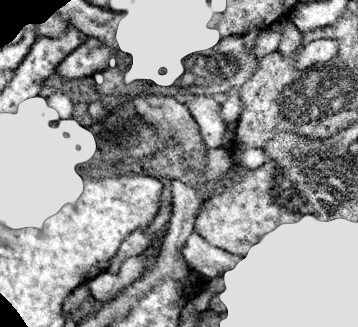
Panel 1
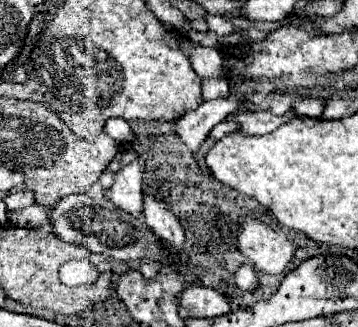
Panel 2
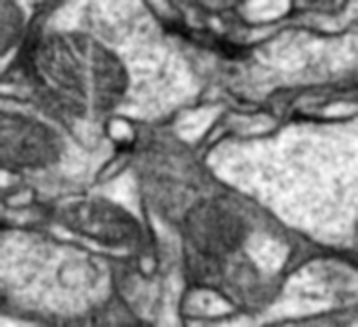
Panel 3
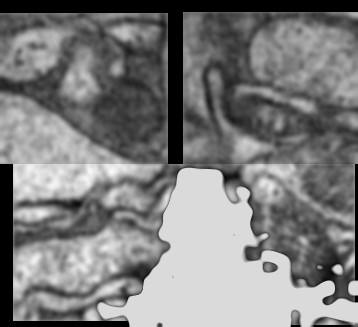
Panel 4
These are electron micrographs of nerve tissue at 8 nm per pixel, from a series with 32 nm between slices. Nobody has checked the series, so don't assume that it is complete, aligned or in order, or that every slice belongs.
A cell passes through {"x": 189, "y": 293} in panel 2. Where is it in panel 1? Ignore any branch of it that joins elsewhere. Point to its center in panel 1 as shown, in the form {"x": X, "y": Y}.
{"x": 90, "y": 56}

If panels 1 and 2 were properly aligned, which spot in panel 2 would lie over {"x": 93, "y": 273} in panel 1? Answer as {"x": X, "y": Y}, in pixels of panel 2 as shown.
{"x": 312, "y": 121}

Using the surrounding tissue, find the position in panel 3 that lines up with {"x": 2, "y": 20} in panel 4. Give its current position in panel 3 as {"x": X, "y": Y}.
{"x": 343, "y": 321}

